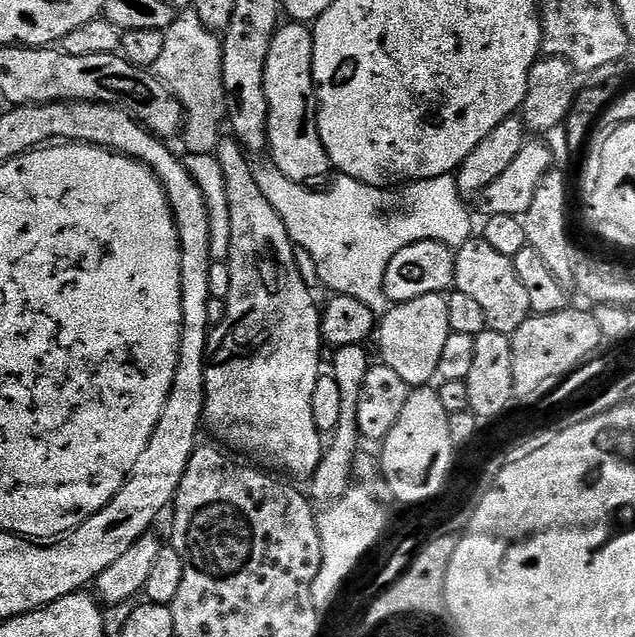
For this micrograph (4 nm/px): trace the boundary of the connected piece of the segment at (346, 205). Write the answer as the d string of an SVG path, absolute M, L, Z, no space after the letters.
M453 174L408 183L404 187L405 195L401 198L401 207L398 210L393 210L397 206L397 198L389 191L392 189L378 188L376 185L344 176L335 178L332 179L333 187L325 194L325 202L284 207L281 210L281 219L294 247L309 253L311 260L315 260L315 272L319 272L321 286L333 290L329 292L334 295L342 294L355 300L363 300L363 304L370 306L373 313L378 316L384 315L387 309L383 276L387 272L387 264L395 260L395 252L403 252L403 248L420 242L438 242L456 252L460 246L467 244L469 239L474 237L473 218L465 207L466 201L459 192L457 179Z

